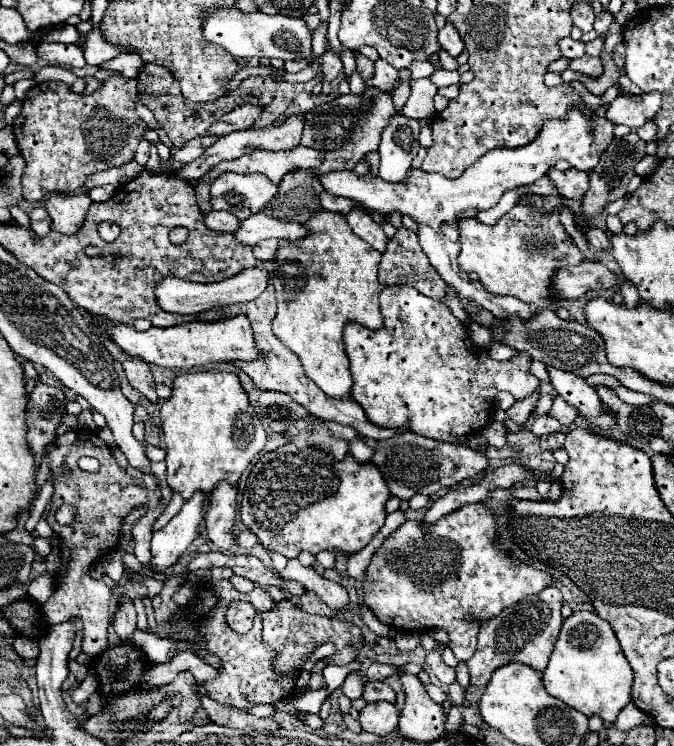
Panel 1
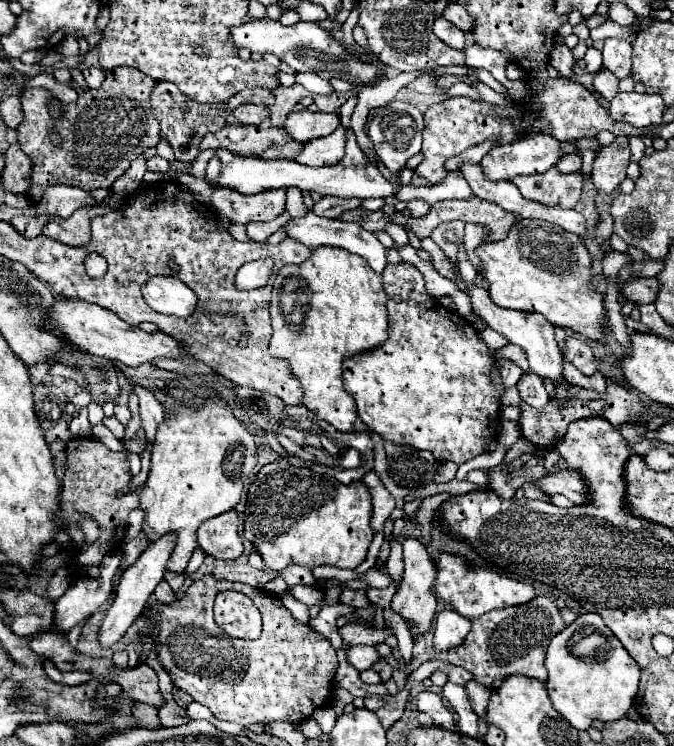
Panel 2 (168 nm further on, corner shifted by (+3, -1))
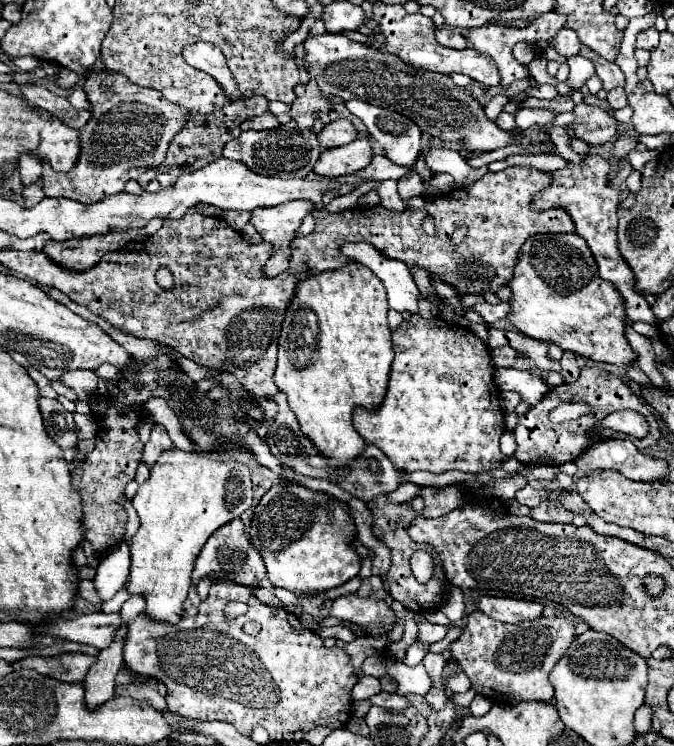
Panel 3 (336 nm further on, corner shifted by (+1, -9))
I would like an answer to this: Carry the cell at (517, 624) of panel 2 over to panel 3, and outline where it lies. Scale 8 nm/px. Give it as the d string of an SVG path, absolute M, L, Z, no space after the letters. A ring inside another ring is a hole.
M473 611L457 641L451 643L451 659L465 671L479 695L493 703L553 701L547 679L555 663L575 639L575 627L563 617L537 617L517 625L499 623L481 611Z

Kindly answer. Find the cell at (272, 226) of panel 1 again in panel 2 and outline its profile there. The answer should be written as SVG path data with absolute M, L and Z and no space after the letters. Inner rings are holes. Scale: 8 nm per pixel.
M309 211L305 217L297 217L297 219L291 219L291 221L287 223L287 235L293 237L293 239L297 239L297 241L301 241L303 245L309 245L311 249L325 245L325 247L341 247L341 249L347 249L347 251L351 251L351 253L355 253L355 255L361 255L361 257L367 259L369 267L371 267L375 273L379 273L379 275L381 275L383 269L387 267L387 247L383 247L381 241L379 241L373 233L361 229L361 225L341 223L339 219L319 217L319 215L315 215L313 211Z

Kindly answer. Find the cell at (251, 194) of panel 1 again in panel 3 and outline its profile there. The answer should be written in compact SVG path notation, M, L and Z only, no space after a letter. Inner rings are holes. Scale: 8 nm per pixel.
M287 201L275 207L259 207L251 212L251 225L255 225L263 241L273 243L275 252L263 267L263 277L272 278L287 269L289 243L295 237L303 217L313 211L309 201Z

